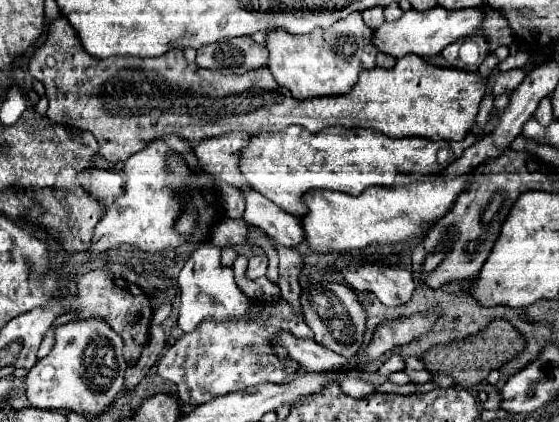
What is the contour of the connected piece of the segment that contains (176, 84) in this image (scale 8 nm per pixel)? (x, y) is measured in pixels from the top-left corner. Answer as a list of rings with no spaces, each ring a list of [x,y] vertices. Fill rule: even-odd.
[[[64,16],[50,24],[46,42],[36,48],[30,66],[30,74],[40,80],[46,88],[48,98],[48,118],[70,126],[72,132],[92,132],[100,144],[100,156],[106,162],[126,162],[132,154],[142,150],[146,142],[164,138],[168,134],[178,134],[186,138],[192,146],[202,138],[214,138],[230,130],[246,130],[250,134],[260,132],[280,132],[292,124],[304,126],[310,132],[324,130],[328,126],[342,128],[374,128],[390,138],[418,136],[428,140],[448,140],[458,142],[472,132],[476,124],[476,114],[480,102],[488,92],[488,82],[476,72],[464,72],[454,68],[438,68],[428,60],[408,54],[396,62],[392,70],[372,68],[364,70],[352,88],[344,96],[326,96],[312,100],[294,100],[288,90],[282,90],[272,80],[268,67],[252,70],[242,76],[226,76],[218,70],[206,70],[196,64],[188,64],[182,50],[170,50],[160,58],[108,58],[98,60],[90,56],[76,30],[68,24]]]

